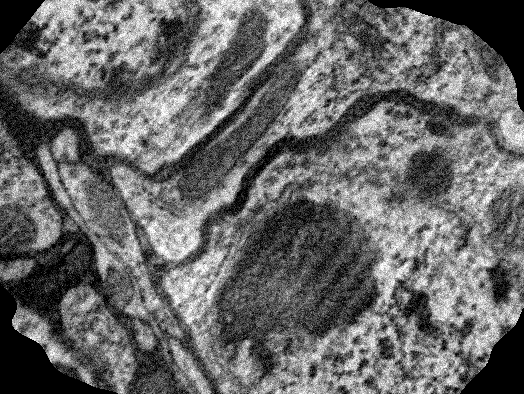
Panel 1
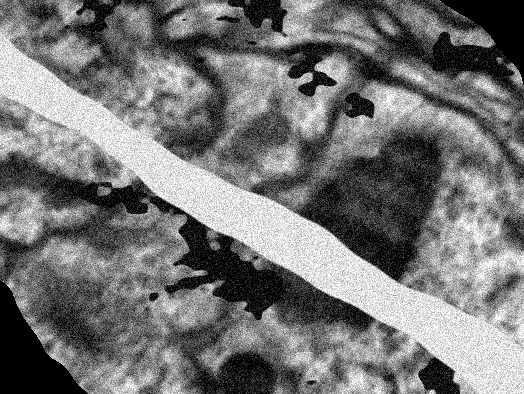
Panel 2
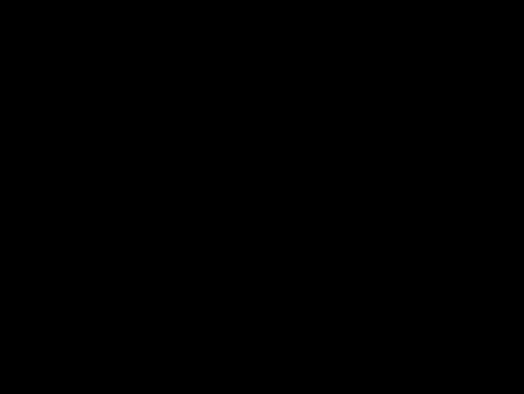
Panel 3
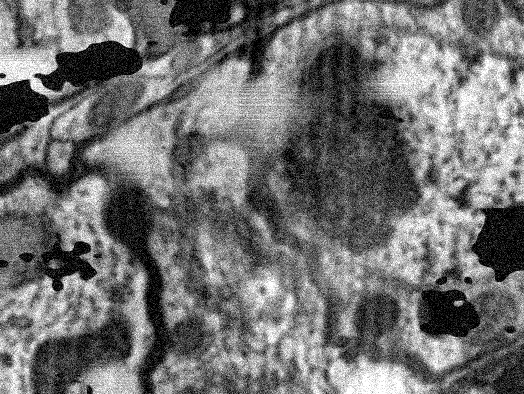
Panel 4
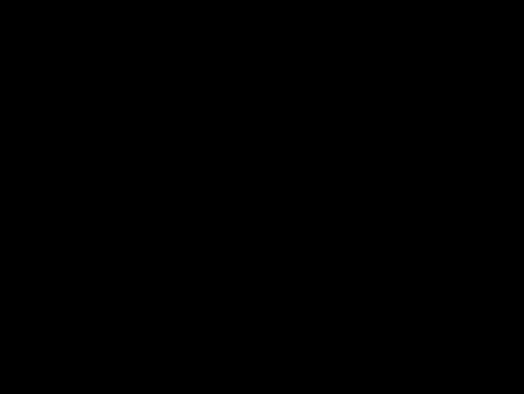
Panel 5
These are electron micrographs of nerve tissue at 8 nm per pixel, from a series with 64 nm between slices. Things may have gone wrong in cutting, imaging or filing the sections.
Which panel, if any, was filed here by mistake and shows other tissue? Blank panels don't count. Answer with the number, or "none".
none

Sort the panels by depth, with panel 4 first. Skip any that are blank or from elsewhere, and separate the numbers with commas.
4, 2, 1

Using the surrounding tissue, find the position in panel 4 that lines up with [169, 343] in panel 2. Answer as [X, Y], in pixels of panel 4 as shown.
[306, 350]

